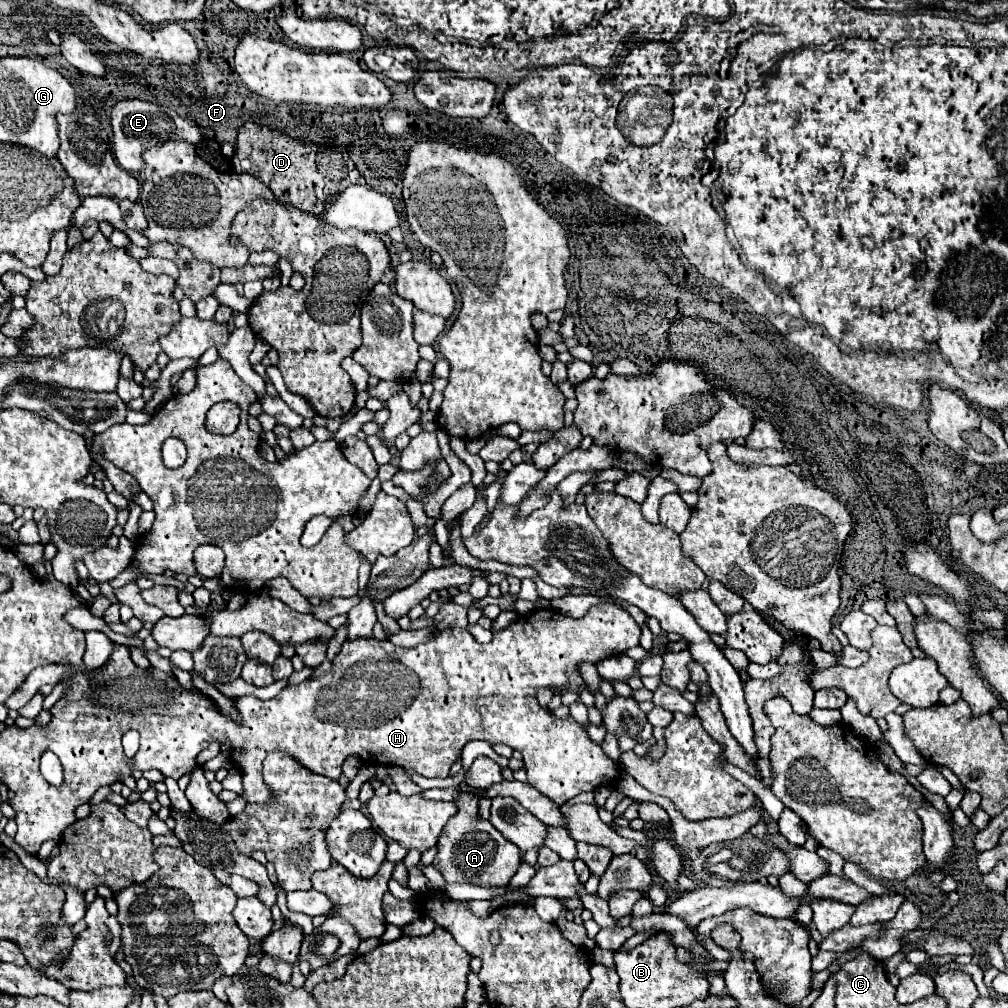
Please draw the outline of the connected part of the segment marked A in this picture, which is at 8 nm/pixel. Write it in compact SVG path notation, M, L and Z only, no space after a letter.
M462 794L456 804L460 804L460 812L446 824L444 832L438 840L438 854L434 858L434 866L442 872L448 884L452 882L468 882L478 886L508 886L510 878L518 872L522 862L520 850L504 840L490 822L478 820L478 796Z

